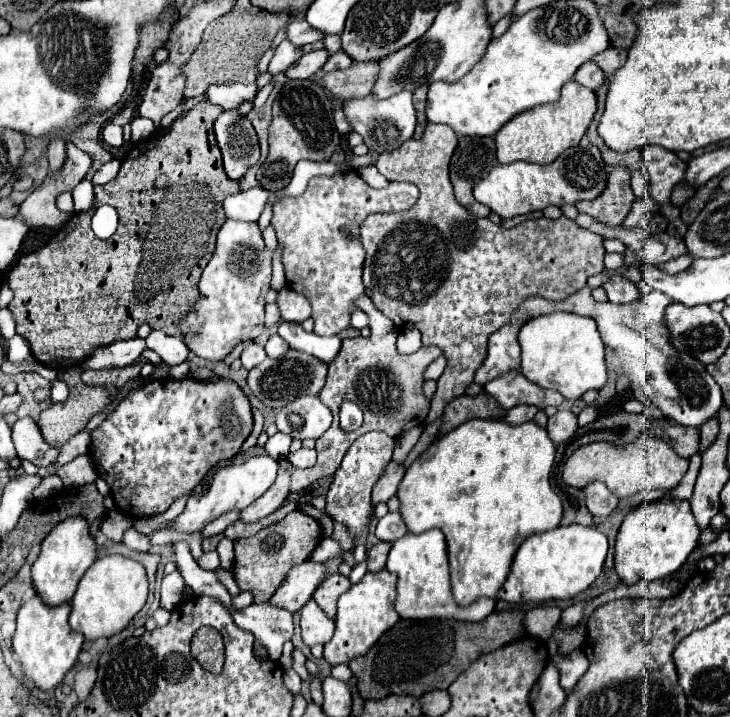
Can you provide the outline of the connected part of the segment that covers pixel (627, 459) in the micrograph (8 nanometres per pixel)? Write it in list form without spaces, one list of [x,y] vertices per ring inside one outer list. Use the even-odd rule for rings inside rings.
[[[644,432],[636,442],[628,446],[616,446],[612,442],[592,442],[580,446],[564,464],[562,478],[568,486],[584,488],[586,484],[600,480],[618,498],[656,488],[676,488],[688,470],[688,460],[678,456],[664,440]]]

